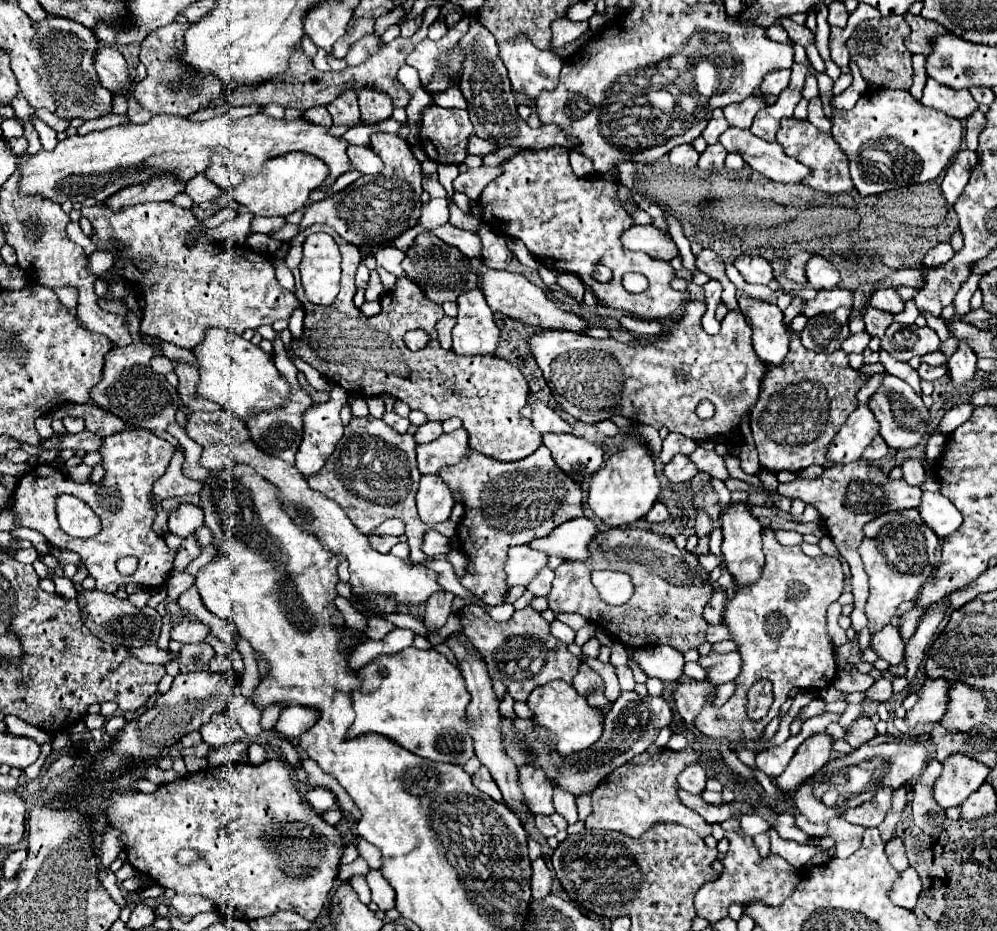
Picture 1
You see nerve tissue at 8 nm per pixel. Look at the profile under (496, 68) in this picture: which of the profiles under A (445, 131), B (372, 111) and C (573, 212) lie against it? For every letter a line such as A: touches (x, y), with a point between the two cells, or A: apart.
A: touches (470, 121)
B: apart
C: touches (545, 147)

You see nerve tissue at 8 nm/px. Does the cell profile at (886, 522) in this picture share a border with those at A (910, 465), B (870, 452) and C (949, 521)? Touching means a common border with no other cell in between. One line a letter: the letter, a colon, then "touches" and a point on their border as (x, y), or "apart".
A: apart
B: apart
C: touches (926, 524)

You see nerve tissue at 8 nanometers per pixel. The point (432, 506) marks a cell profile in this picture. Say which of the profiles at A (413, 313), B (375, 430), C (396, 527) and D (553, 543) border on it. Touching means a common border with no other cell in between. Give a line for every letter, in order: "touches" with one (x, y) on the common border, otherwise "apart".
A: apart
B: touches (417, 511)
C: apart
D: apart

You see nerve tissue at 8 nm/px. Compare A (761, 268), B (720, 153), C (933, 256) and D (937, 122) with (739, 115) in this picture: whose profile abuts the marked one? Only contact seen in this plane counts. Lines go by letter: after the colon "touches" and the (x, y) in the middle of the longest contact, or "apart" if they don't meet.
A: apart
B: apart
C: apart
D: apart

